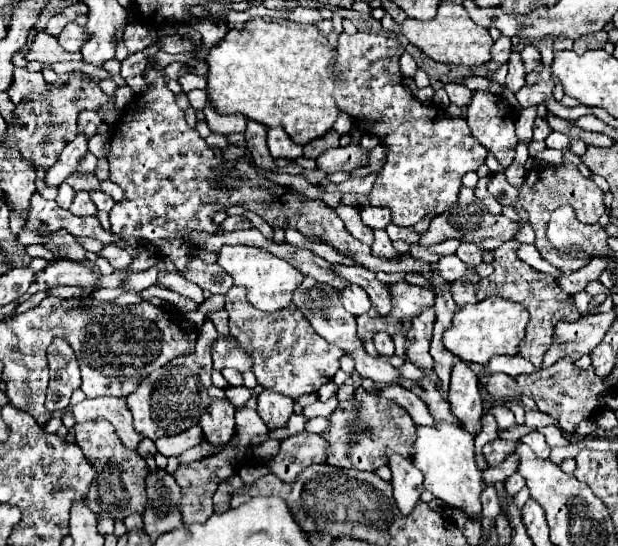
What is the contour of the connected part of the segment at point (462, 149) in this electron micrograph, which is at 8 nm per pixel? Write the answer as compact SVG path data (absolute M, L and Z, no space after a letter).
M343 32L337 52L337 78L343 80L337 106L367 134L377 136L387 150L387 160L369 194L371 206L389 208L397 226L415 226L429 214L449 210L457 202L463 176L485 164L487 150L473 138L463 118L451 118L443 108L419 102L403 86L399 58L405 48L397 40L369 32L353 36Z

